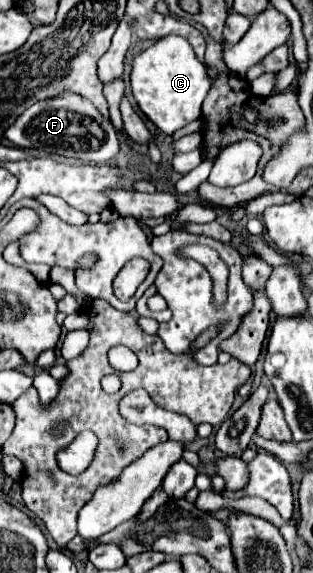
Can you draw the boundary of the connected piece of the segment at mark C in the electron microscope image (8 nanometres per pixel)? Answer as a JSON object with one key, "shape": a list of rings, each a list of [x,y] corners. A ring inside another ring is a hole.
{"shape":[[[166,36],[140,52],[132,62],[130,74],[132,94],[146,118],[164,134],[174,134],[202,114],[202,102],[210,90],[210,80],[204,66],[196,58],[192,46],[182,36]]]}

